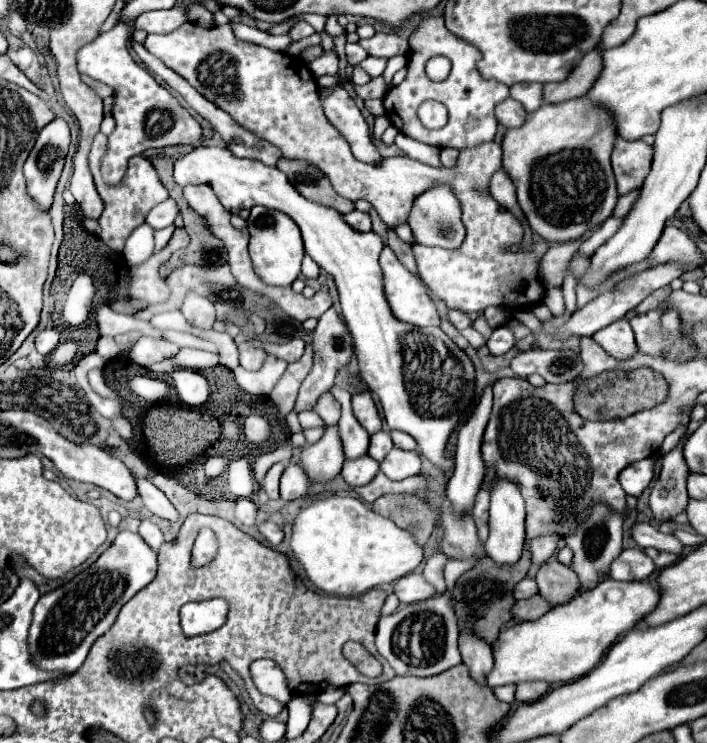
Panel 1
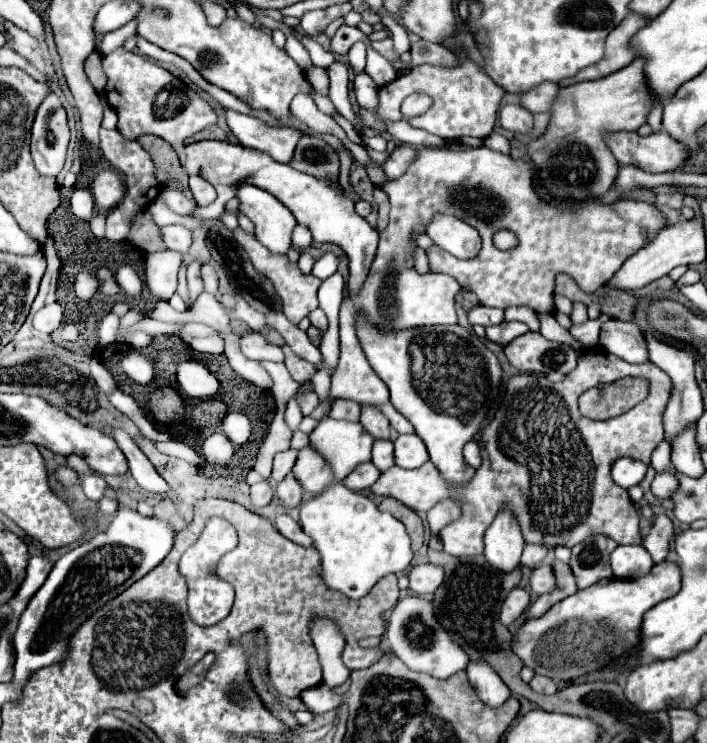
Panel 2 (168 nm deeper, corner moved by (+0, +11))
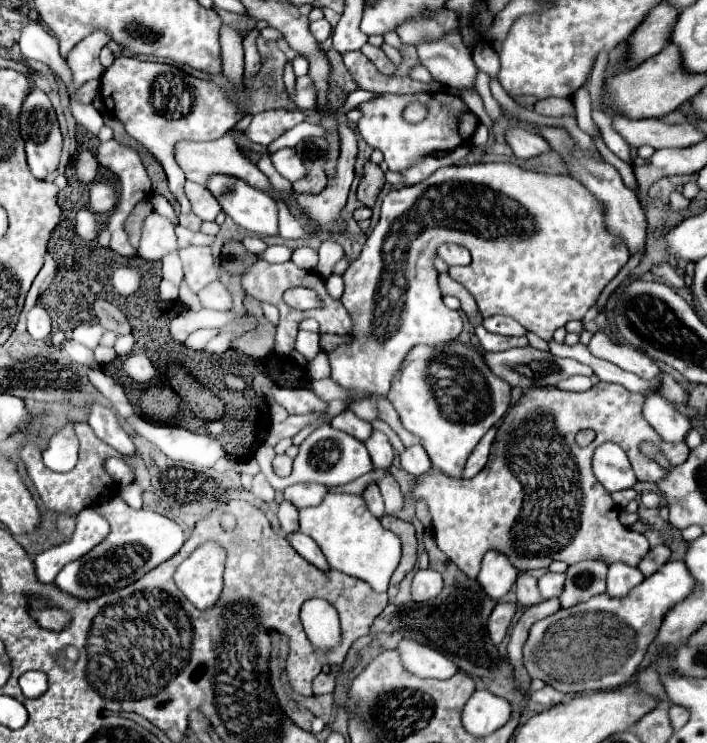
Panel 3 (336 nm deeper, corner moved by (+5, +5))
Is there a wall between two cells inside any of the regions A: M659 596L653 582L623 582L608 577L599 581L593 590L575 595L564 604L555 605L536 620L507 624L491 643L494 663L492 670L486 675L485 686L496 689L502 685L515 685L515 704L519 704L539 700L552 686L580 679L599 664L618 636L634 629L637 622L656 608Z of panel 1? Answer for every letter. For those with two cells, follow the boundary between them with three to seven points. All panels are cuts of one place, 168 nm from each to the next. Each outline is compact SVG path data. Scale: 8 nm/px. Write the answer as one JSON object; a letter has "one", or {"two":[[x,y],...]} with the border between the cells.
{"A":{"two":[[514,684],[519,681],[539,679],[552,685]]}}

